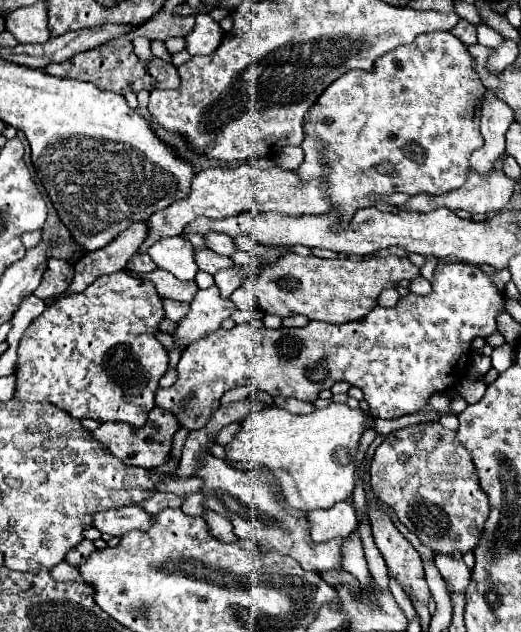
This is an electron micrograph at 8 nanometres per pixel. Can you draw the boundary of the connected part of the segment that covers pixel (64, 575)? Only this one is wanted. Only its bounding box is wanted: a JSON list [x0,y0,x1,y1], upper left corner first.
[51,561,83,582]

